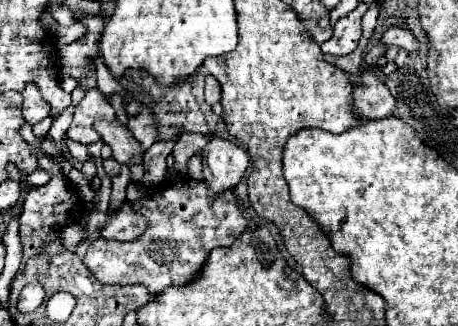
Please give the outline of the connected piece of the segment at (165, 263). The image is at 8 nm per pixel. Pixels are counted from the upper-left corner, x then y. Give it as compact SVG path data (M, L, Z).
M185 178L161 190L147 192L141 202L133 202L133 208L149 220L149 226L141 238L123 244L117 240L97 238L83 256L83 262L101 284L143 284L151 294L159 294L169 286L191 284L197 278L197 274L201 274L201 268L205 266L209 252L217 246L231 246L247 228L247 220L239 212L233 190L213 194L213 190L205 182L193 178Z

